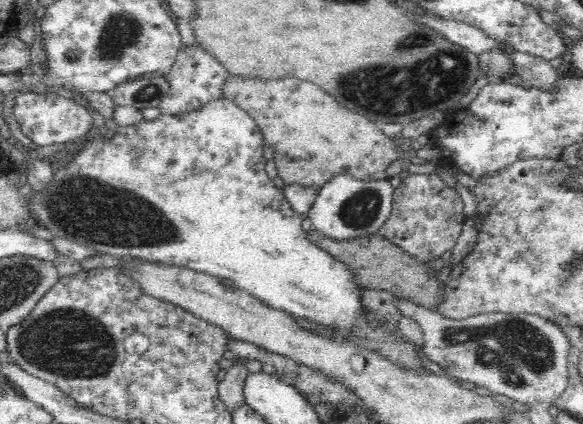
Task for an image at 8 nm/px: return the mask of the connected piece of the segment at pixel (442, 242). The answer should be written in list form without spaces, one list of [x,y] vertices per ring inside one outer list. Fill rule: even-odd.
[[[430,172],[430,174],[412,173],[404,178],[398,188],[395,189],[392,212],[377,234],[394,241],[402,249],[406,249],[410,255],[426,263],[436,257],[447,257],[462,232],[464,220],[466,218],[463,213],[463,200],[455,188],[446,185],[440,179],[440,175],[436,175],[434,172]]]

